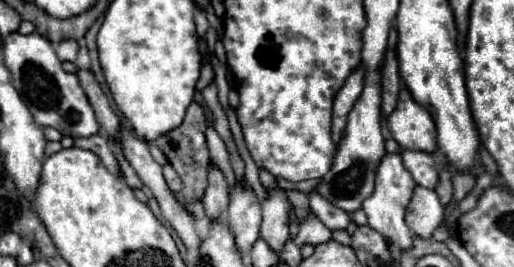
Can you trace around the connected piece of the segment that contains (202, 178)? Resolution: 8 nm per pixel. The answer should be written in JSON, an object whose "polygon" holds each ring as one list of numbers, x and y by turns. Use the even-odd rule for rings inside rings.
{"polygon":[[192,102,192,104,188,106,188,110,186,110,184,122,182,122,176,130,172,130,172,132,168,132,168,134,164,134,164,136,160,136,160,138,156,140,156,144,160,146,160,150,166,154,168,162,170,162,170,164,176,168,176,172,180,174,180,178,182,178,182,182,184,182,182,194,184,194,184,198,186,198,188,204,192,204,194,200,202,200,204,190,206,190,206,174,208,174,210,154,208,154,208,146,206,146,206,136,204,136,204,132,206,132,204,112,202,112,200,104]]}

